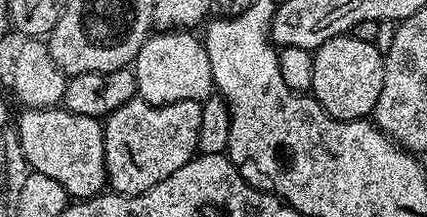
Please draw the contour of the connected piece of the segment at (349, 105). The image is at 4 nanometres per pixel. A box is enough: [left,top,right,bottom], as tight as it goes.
[310,34,383,120]

